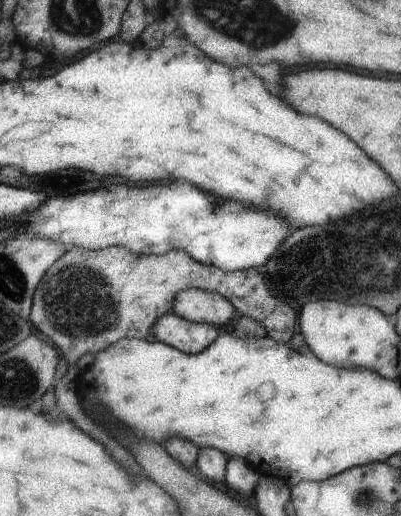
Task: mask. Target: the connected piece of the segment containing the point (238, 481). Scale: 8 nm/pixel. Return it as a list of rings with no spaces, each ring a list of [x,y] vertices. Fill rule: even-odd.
[[[229,457],[225,467],[225,487],[247,499],[255,492],[258,485],[259,473],[240,457]]]

